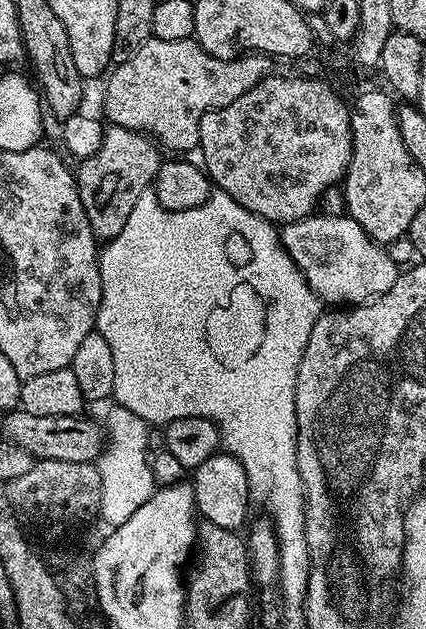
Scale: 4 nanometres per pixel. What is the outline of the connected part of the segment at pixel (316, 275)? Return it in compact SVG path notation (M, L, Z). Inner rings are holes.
M322 211L310 217L294 221L282 226L281 236L283 246L287 253L297 263L299 270L305 275L311 290L318 295L320 302L331 307L354 307L366 305L374 301L382 293L388 293L393 283L399 278L400 266L395 266L393 258L387 254L388 250L377 241L372 241L371 236L349 216L330 217Z

